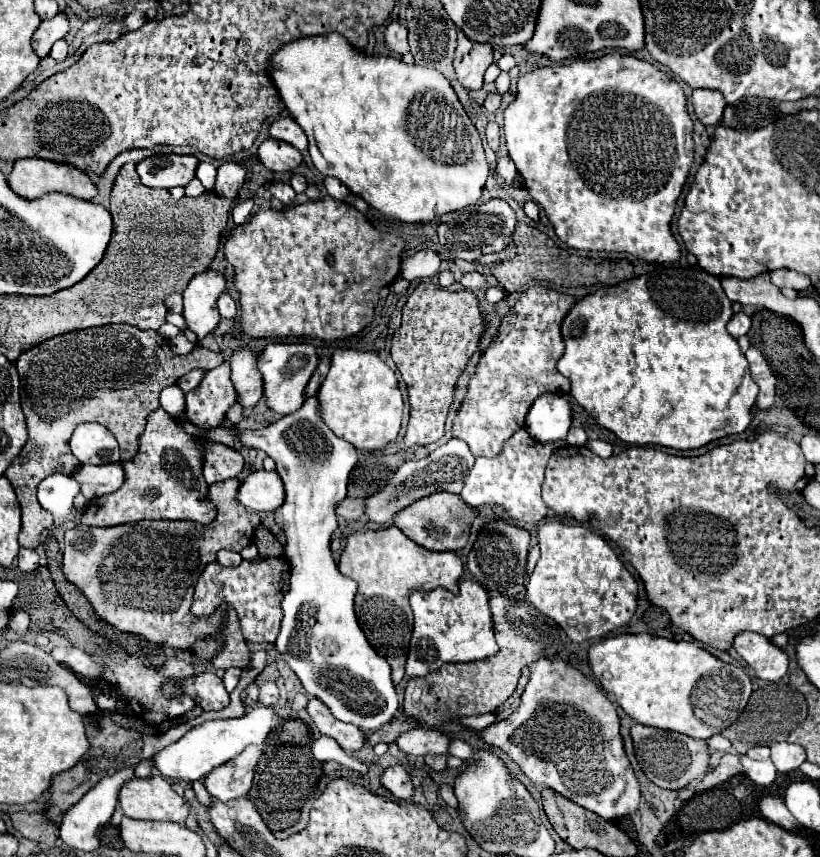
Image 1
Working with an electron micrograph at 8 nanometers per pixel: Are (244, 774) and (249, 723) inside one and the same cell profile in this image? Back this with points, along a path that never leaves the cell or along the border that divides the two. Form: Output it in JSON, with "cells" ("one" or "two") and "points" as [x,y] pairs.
{"cells":"two","points":[[203,781],[213,769],[238,756],[244,748],[251,745],[262,747]]}

